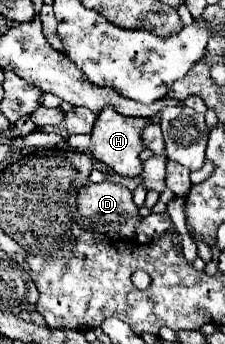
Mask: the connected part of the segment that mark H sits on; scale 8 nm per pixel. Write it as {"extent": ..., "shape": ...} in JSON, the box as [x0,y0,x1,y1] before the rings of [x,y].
{"extent":[90,107,152,175],"shape":[[[104,107],[104,111],[100,111],[96,125],[90,133],[92,141],[90,141],[90,153],[94,159],[106,163],[108,167],[112,167],[116,173],[120,175],[140,175],[142,171],[142,159],[140,153],[146,149],[142,143],[142,129],[152,123],[152,119],[142,119],[142,117],[126,117],[120,115],[114,107]]]}

